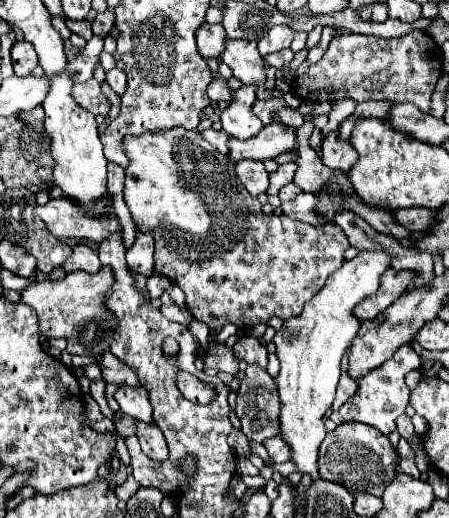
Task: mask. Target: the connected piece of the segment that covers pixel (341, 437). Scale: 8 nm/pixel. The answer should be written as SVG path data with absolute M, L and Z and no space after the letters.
M344 423L338 425L334 431L326 435L326 439L320 445L320 477L332 483L344 485L352 493L374 493L374 487L388 485L394 477L394 463L396 463L396 453L394 447L390 445L388 437L378 433L378 429L362 423Z

